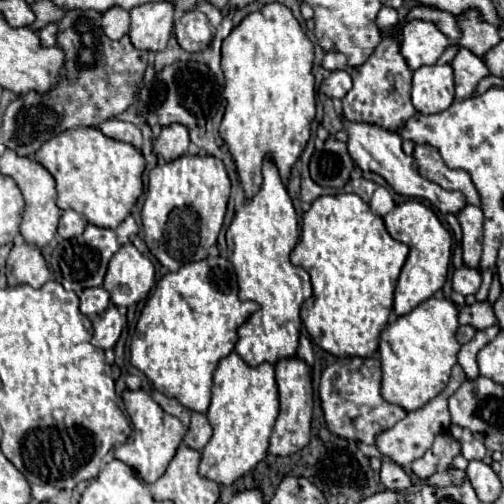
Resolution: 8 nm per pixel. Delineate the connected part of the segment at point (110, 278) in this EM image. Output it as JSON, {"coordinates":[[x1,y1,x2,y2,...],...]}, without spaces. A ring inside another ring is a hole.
{"coordinates":[[133,243,121,245,111,257,103,287,111,295,111,303,117,307,129,307,145,299,155,283,153,263,137,251]]}

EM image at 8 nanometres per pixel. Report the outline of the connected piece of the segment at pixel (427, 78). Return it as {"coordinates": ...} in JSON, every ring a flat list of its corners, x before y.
{"coordinates":[[451,65,419,67,413,73,411,101,415,111,423,115,445,111,453,103,453,69]]}

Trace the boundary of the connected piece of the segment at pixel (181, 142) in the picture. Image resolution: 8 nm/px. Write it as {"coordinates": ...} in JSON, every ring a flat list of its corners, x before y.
{"coordinates":[[173,123,169,127,163,127,159,137,153,143,153,151,163,157,165,161,173,161,187,153,189,147,189,133,187,127,181,123]]}

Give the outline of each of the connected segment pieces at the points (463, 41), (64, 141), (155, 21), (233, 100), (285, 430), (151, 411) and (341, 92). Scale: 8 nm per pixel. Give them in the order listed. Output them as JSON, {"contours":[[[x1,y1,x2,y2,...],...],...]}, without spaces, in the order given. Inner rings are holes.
{"contours":[[[475,9,455,15,455,19,457,19,457,25,461,27,459,45,469,49,477,57,483,57,491,47,495,47,501,41,497,27,491,23,485,23,485,19,481,19,481,15]],[[77,127,55,135,41,145,37,161,57,181,57,205,85,215,85,219,97,227,115,231,143,193,141,175,145,159,141,151,129,143,109,139,93,127]],[[169,1,145,3,131,9,129,37,137,49,163,51,173,33,173,5]],[[267,3,265,7,261,7,261,11,249,13,237,27,233,27,229,37,223,41,221,69,225,73,223,97,227,101,227,107,219,133,235,159,247,199,251,199,261,187,261,165,267,153,273,157,283,175,283,181,287,183,289,169,299,159,309,141,311,121,315,117,315,77,311,73,311,67,313,43,307,39,291,9,281,3]],[[299,357,279,359,275,365,275,379,279,387,281,411,269,439,269,453,273,455,291,455,303,449,311,439,311,417,313,417,313,383,311,383,311,367]],[[125,389,123,391,123,401,125,401,125,409,127,409,131,423,133,423,133,435,123,445,119,445,115,449,115,459,123,461,131,469,135,469,143,481,153,483,165,473,169,461,173,459,177,447,183,441,185,427,183,427,183,423,177,417,165,413,153,401,153,397,149,393,145,393,143,389,139,389,139,391]],[[333,71,321,83,321,91,331,99,343,99,349,89,351,89,351,77,347,71]]]}

